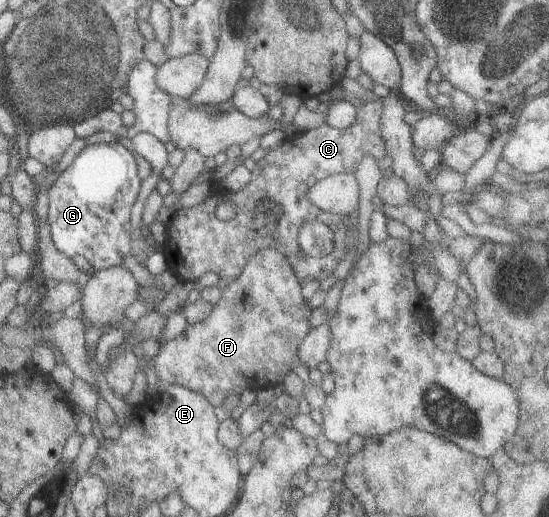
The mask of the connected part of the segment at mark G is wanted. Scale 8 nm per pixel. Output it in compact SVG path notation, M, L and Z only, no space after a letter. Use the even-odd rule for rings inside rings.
M110 141L85 147L47 189L47 220L56 250L72 258L79 254L95 271L120 265L130 252L128 224L141 180L129 149Z

